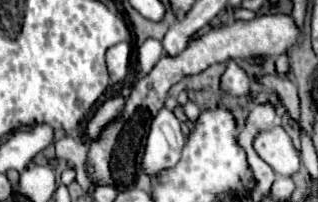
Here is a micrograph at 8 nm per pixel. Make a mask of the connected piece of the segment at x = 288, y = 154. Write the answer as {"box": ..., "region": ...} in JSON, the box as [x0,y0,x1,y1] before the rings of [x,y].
{"box":[253,125,301,175],"region":[[[281,125],[271,127],[269,131],[261,131],[253,139],[253,149],[257,155],[279,175],[297,173],[301,159],[297,149],[291,143],[291,137],[285,133]]]}

